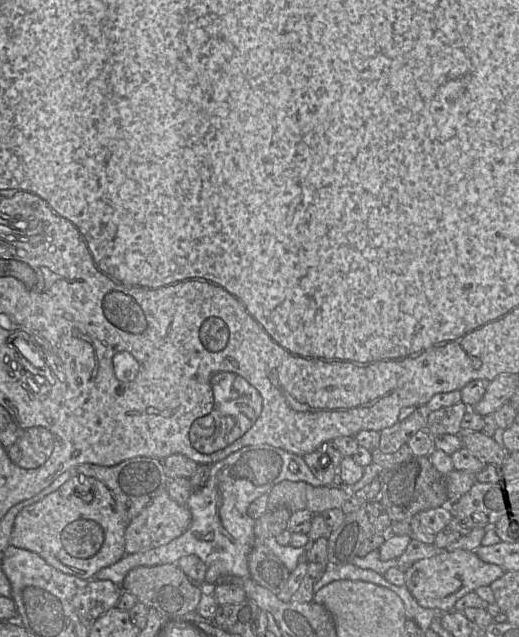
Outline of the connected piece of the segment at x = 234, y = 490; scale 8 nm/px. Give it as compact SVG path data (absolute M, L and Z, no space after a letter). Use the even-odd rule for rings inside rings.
M266 444L249 445L235 451L223 460L212 464L206 484L199 490L194 490L190 495L186 506L190 509L192 520L188 529L181 536L175 538L168 544L144 552L125 554L124 557L116 563L98 571L95 577L91 579L110 580L113 583L122 585L127 573L133 568L171 563L177 564L178 560L186 555L196 555L206 563L208 569L205 582L200 584L203 588L214 586L225 577L250 577L247 557L254 542L256 520L248 515L248 507L255 499L269 492L275 485L285 480L303 481L314 487L323 485L322 482L313 475L301 455ZM201 534L206 535L206 540L201 540Z

